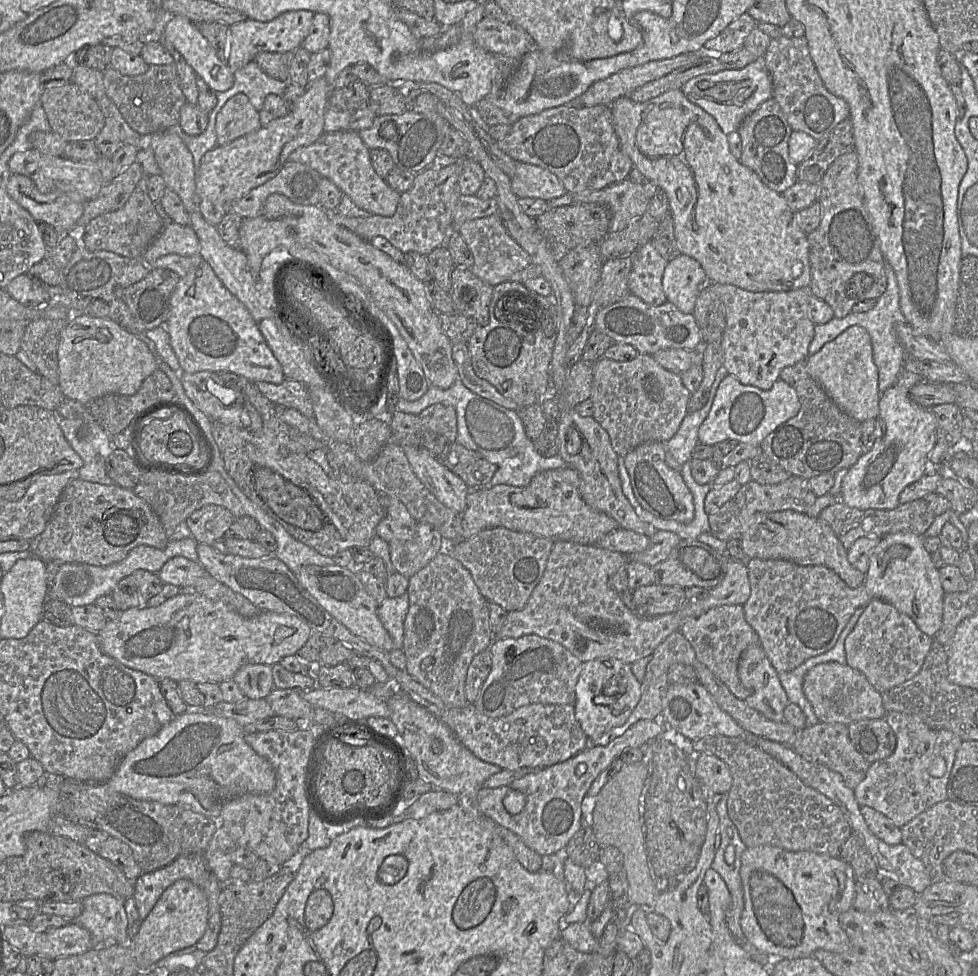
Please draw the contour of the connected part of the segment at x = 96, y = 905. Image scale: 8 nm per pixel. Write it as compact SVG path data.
M93 894L82 900L83 911L75 920L91 936L91 947L119 943L129 947L132 940L127 934L127 915L124 901L110 894Z

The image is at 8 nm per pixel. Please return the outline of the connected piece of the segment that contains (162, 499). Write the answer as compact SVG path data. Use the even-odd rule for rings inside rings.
M214 469L202 476L183 476L162 471L141 473L133 492L151 507L170 539L179 524L185 522L193 512L206 505L222 506L229 510L235 518L245 516L240 501L222 475Z

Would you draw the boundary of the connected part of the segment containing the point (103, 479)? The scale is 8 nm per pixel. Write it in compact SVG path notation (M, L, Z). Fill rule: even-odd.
M59 417L59 426L75 452L82 458L79 479L103 485L116 485L107 475L105 462L114 447L111 436L94 418Z

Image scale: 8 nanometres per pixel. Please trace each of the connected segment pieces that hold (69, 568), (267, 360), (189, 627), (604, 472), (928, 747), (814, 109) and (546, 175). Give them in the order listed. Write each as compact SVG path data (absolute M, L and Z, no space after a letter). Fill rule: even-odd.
M59 563L55 578L49 586L48 599L64 601L83 594L91 583L83 565L87 564Z
M206 261L176 284L166 330L184 372L227 371L253 382L273 384L281 384L285 379L280 363L246 306L223 285Z
M182 590L176 596L157 607L131 608L113 621L108 621L97 633L101 651L128 668L141 671L155 679L172 679L177 683L188 680L196 684L212 682L220 684L233 680L239 668L245 664L274 665L284 657L296 654L308 641L312 631L299 618L269 611L246 618L229 610L223 604L216 604L195 592Z
M575 409L560 411L558 432L558 454L580 476L580 494L585 503L592 509L613 518L619 528L649 535L653 529L642 521L629 500L625 497L618 470L618 454L611 445L607 431L592 417L579 415ZM565 434L579 436L582 440L580 451L573 455L565 450Z
M890 711L886 712L884 718L895 733L896 749L889 757L871 763L865 778L853 791L860 806L868 806L879 811L902 828L932 805L948 799L947 785L962 740L950 730L935 730L928 727L916 715Z
M803 37L771 39L764 55L770 73L773 98L778 102L792 130L809 134L818 142L827 137L841 121L849 118L849 106L825 87L812 61L808 42Z
M515 163L515 174L510 177L511 190L518 198L538 198L545 201L558 198L567 193L559 178L549 170L533 164Z

